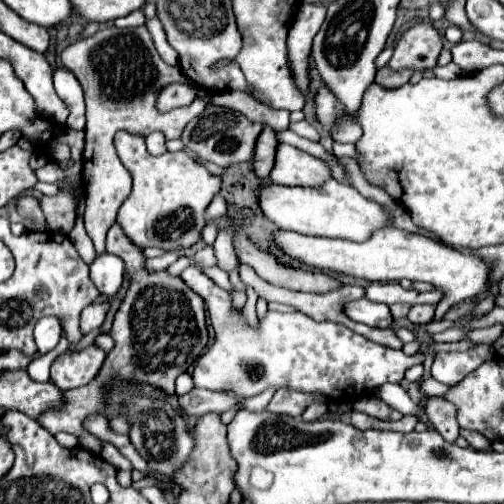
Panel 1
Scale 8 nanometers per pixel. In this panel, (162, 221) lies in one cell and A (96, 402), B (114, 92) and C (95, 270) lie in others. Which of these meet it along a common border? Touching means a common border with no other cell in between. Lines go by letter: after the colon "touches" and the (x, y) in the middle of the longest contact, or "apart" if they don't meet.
A: touches (127, 237)
B: touches (123, 165)
C: apart

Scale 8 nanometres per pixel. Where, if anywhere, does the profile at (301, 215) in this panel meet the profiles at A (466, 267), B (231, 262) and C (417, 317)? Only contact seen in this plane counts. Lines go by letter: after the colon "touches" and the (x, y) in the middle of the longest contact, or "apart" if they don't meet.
A: touches (332, 237)
B: apart
C: apart

